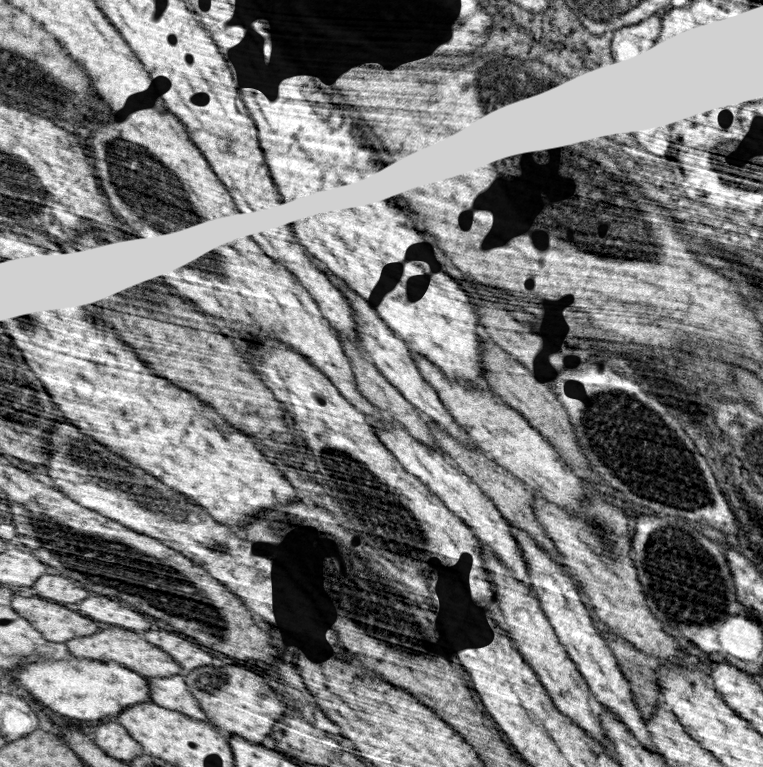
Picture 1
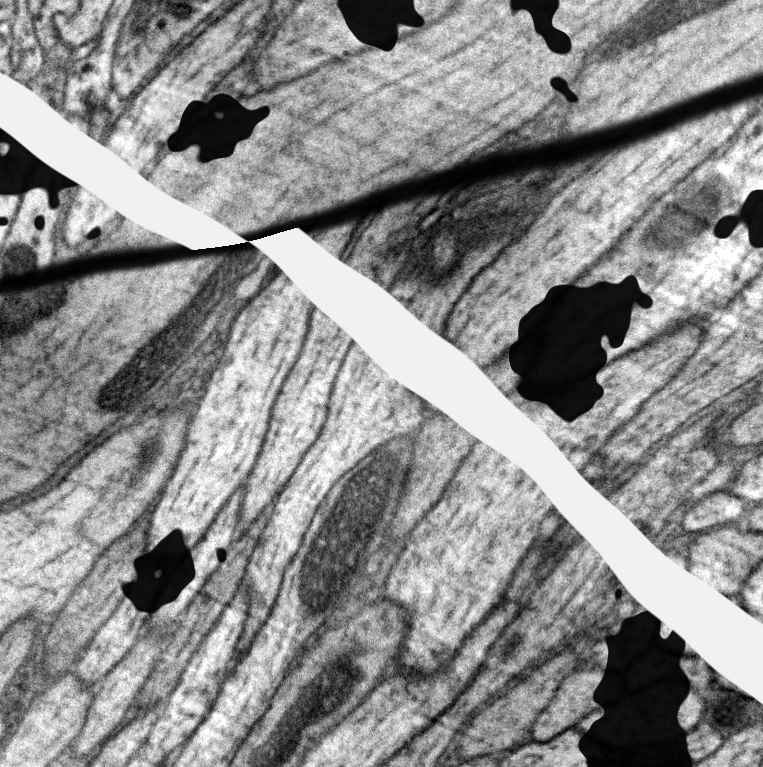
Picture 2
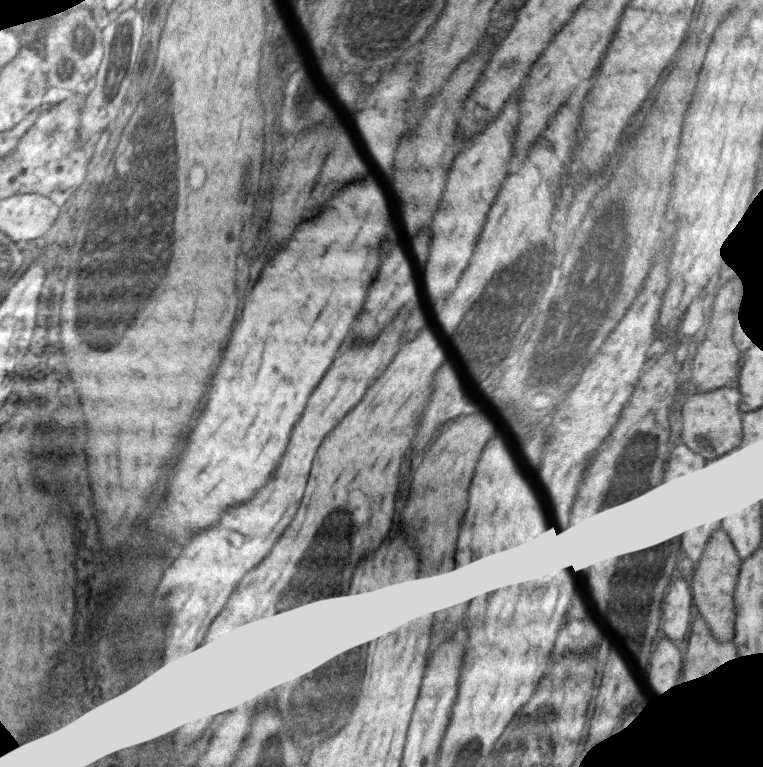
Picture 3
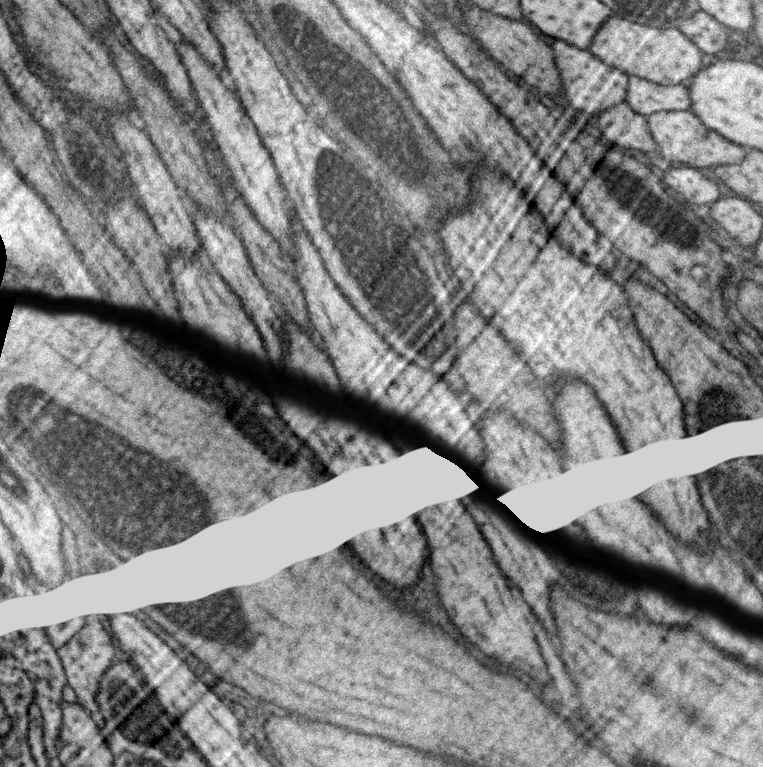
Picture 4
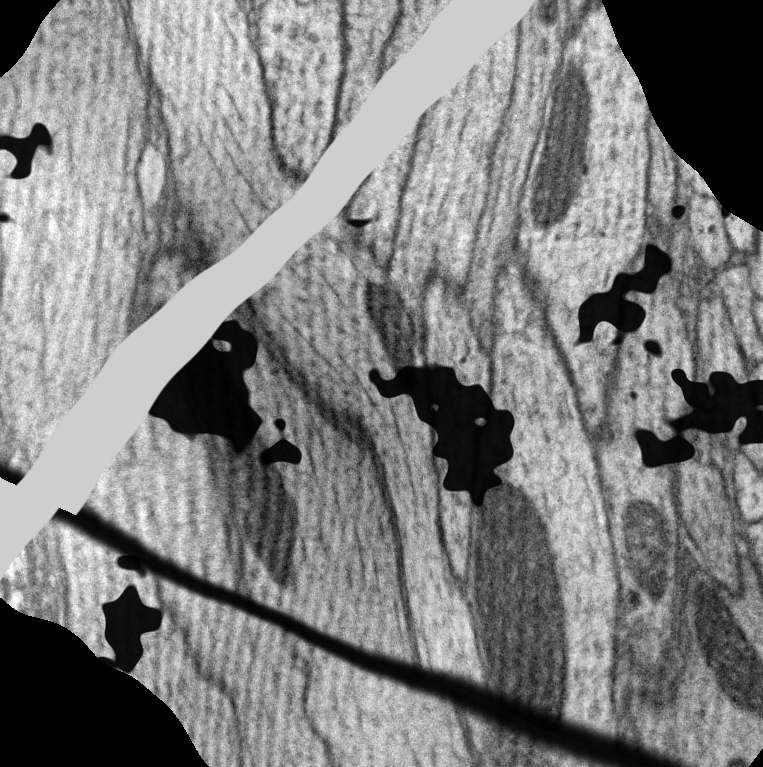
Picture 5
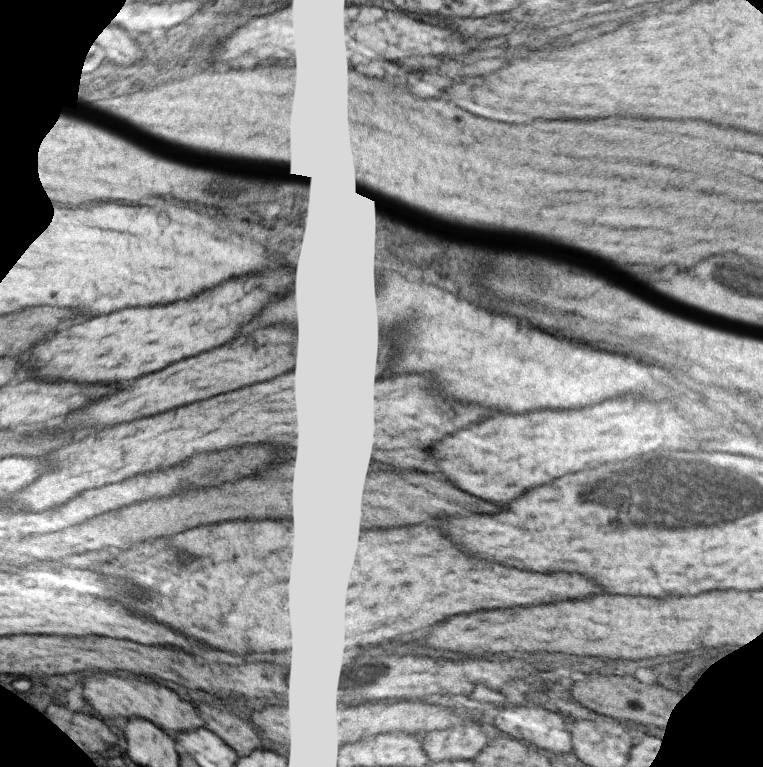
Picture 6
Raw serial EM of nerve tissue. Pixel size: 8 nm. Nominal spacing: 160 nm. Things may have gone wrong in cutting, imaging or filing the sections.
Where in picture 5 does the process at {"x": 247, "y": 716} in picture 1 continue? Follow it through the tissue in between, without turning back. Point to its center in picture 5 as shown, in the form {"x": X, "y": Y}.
{"x": 733, "y": 282}

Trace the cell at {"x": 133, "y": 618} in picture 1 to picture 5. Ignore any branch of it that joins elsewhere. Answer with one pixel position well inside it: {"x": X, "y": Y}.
{"x": 754, "y": 501}

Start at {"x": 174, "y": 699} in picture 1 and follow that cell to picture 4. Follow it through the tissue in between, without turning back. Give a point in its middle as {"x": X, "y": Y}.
{"x": 646, "y": 97}

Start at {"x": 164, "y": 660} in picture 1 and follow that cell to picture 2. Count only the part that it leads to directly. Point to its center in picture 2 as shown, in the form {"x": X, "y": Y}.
{"x": 720, "y": 561}

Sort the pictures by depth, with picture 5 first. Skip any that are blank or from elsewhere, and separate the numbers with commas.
5, 6, 2, 4, 3, 1

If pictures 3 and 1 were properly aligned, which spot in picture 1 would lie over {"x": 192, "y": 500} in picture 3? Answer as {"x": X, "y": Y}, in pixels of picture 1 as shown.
{"x": 297, "y": 133}

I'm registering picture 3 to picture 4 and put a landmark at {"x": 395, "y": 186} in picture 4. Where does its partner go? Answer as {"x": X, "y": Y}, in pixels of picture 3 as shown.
{"x": 554, "y": 315}

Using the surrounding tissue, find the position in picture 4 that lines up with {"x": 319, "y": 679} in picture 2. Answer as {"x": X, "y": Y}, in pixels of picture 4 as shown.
{"x": 341, "y": 95}

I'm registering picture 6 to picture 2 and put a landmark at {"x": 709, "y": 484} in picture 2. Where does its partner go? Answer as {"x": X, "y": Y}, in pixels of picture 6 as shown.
{"x": 550, "y": 711}

